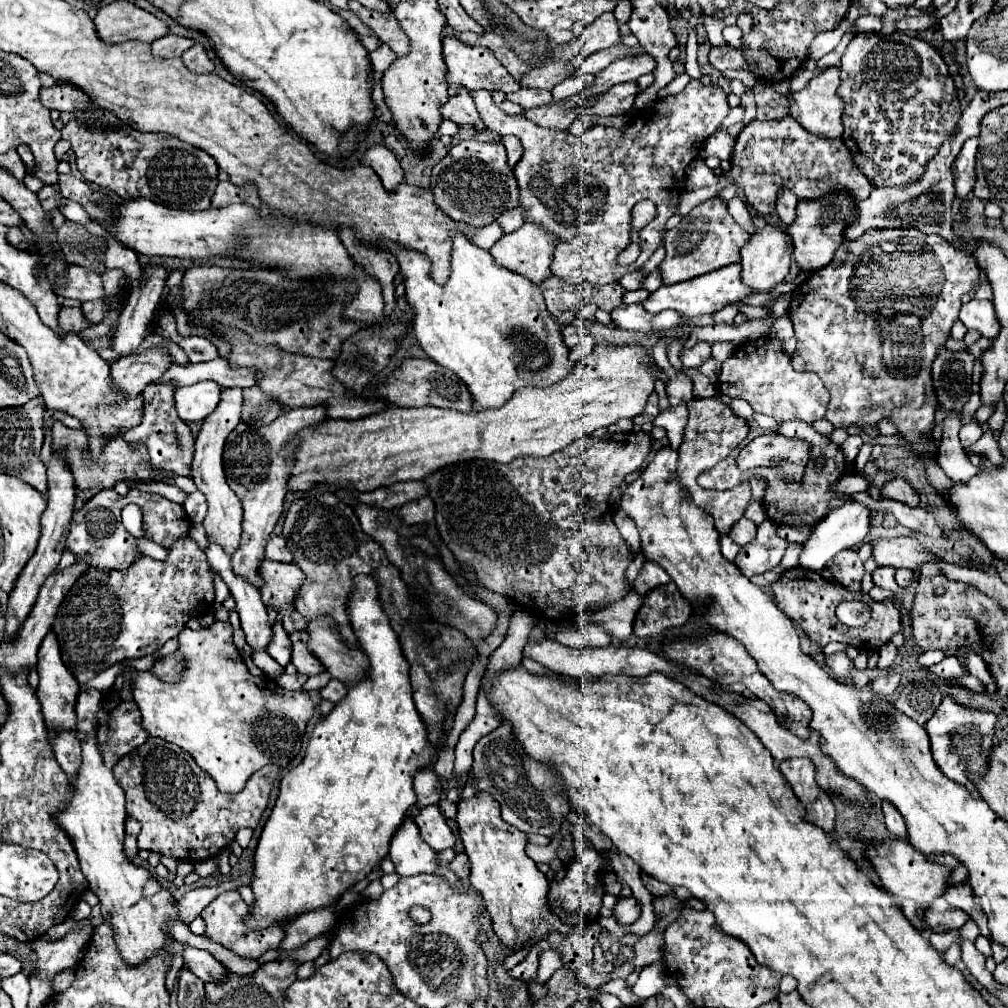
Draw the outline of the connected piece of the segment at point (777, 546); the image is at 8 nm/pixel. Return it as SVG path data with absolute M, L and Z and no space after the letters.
M765 520L759 528L757 528L757 536L755 540L751 540L749 544L745 544L737 558L735 558L735 566L747 576L755 576L755 574L763 574L767 570L773 570L775 566L779 566L781 558L785 556L785 550L789 546L789 542L781 540L775 534L777 526L771 524L771 520Z

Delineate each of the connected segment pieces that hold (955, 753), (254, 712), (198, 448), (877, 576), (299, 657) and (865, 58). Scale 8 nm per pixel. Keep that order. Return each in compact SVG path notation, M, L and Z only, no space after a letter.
M945 696L937 712L925 724L925 730L931 738L933 758L943 774L959 784L965 784L975 796L979 796L979 792L975 792L975 786L967 780L967 772L983 772L987 764L987 752L991 752L991 744L995 740L995 722L997 718L993 712L967 708L955 702L951 696Z
M215 622L209 628L201 628L199 632L183 628L177 640L177 652L183 656L179 682L163 682L159 676L155 676L155 672L137 670L131 666L125 666L119 672L125 680L131 682L133 700L139 706L145 732L187 750L195 758L195 762L215 778L221 792L243 790L243 784L249 780L249 776L267 764L287 766L291 760L291 752L299 752L305 726L313 716L313 702L309 694L305 690L283 690L269 676L251 676L239 650L233 644L229 622Z
M229 388L221 392L221 402L215 408L215 412L203 422L203 428L197 434L197 444L195 444L195 458L193 458L193 468L191 468L191 478L197 484L197 490L201 490L207 498L209 512L203 520L203 526L207 532L215 532L219 536L219 544L227 548L227 552L233 554L233 550L239 546L241 540L241 524L243 524L243 508L239 504L239 498L235 492L229 488L225 474L223 474L223 444L229 432L241 422L241 408L243 408L243 394L239 388Z
M879 566L875 572L873 572L873 582L875 586L879 588L885 588L895 594L901 594L903 589L897 586L895 582L895 570L891 566Z
M299 630L299 632L289 634L289 638L293 642L293 658L291 658L291 662L295 664L295 668L301 674L315 676L315 674L319 674L319 672L325 670L319 664L319 660L315 660L315 656L311 656L311 652L307 652L307 632Z
M865 32L851 38L843 58L841 58L841 88L839 94L845 102L843 142L853 154L855 164L879 186L895 186L917 180L923 174L923 164L935 156L943 140L955 130L961 116L961 106L957 98L955 82L949 74L947 86L947 64L939 52L925 40L911 38L911 42L895 40L879 32Z

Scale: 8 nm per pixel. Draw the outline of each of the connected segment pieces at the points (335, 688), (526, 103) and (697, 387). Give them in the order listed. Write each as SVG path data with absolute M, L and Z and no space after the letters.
M331 678L329 684L325 688L321 688L319 692L321 692L321 698L331 700L331 702L339 702L339 698L343 698L343 694L345 694L345 684L337 678Z
M521 88L515 94L507 94L507 100L521 104L523 108L533 108L533 106L543 106L553 100L549 90L537 90L537 88Z
M683 368L683 370L693 380L693 394L695 394L695 398L711 398L711 396L715 396L717 382L711 382L709 378L705 378L699 372L699 368Z

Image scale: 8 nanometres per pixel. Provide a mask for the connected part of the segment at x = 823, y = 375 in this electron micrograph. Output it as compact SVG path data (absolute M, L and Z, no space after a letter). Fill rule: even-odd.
M883 228L883 230L869 230L865 232L861 238L857 240L847 240L839 246L839 250L835 252L835 260L831 264L827 264L825 268L817 270L811 274L811 278L805 282L801 282L795 290L793 290L793 300L791 300L791 308L789 308L789 318L793 320L793 326L795 326L795 338L797 338L797 348L795 352L791 354L791 364L797 372L815 372L819 374L819 378L823 380L825 388L829 390L831 394L831 400L829 400L829 406L827 406L827 414L825 418L833 424L833 426L841 426L841 428L847 428L849 424L859 424L859 426L865 426L865 424L877 424L881 418L891 418L897 426L897 430L909 440L913 442L913 448L921 450L921 452L927 452L927 450L933 450L935 444L929 444L925 442L923 438L923 432L931 430L933 428L933 416L935 416L935 408L937 408L937 400L935 400L935 390L933 390L933 384L931 384L931 364L935 360L935 354L937 354L937 348L943 346L947 342L947 336L951 332L951 326L953 322L957 320L959 316L959 310L963 306L961 302L961 296L967 294L969 290L973 290L977 286L977 280L979 280L979 272L981 268L975 264L973 256L963 256L963 252L959 252L957 248L953 248L951 244L947 244L947 240L943 240L941 236L929 236L929 234L923 234L915 228ZM903 242L913 242L913 256L909 254L909 244L903 244ZM869 274L869 284L865 282L865 286L859 286L855 284L857 280L863 280L861 276L867 276Z

